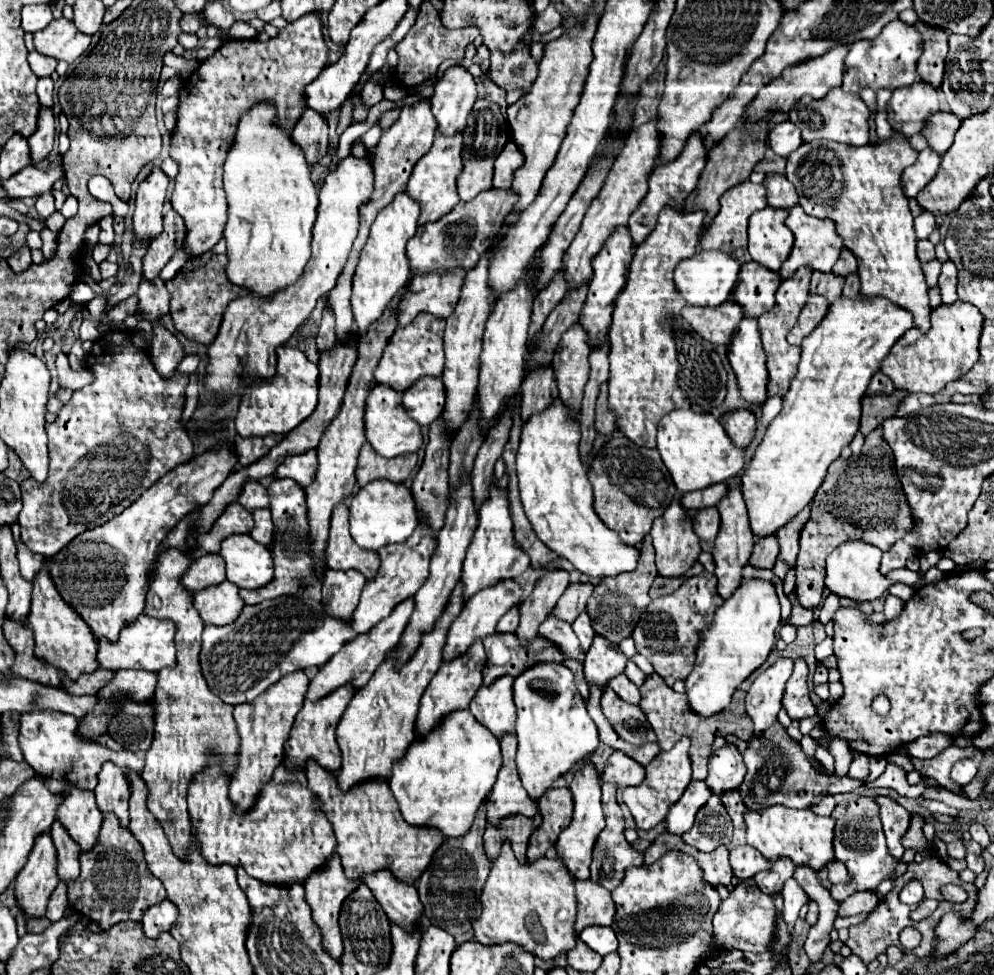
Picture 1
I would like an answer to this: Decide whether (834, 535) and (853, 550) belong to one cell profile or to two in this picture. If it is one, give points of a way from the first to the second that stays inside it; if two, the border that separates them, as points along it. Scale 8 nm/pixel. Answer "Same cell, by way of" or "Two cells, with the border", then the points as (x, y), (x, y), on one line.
Two cells, with the border (825, 586), (826, 559), (844, 541), (858, 538), (879, 547), (883, 552)

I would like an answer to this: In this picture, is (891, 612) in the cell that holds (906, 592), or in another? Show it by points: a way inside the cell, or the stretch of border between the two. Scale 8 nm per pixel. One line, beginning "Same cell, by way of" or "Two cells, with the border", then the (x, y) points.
Two cells, with the border (890, 595), (895, 595), (896, 597), (899, 597), (900, 599), (902, 599), (902, 601), (905, 602)

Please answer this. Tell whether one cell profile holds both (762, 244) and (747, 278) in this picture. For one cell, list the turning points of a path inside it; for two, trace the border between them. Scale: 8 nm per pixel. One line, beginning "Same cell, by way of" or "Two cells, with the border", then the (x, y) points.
Two cells, with the border (751, 260), (755, 261), (756, 263), (759, 263), (760, 265), (763, 265), (764, 267), (767, 267), (768, 269), (771, 269), (773, 272), (779, 273)

